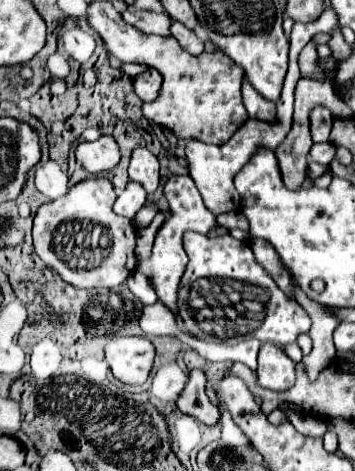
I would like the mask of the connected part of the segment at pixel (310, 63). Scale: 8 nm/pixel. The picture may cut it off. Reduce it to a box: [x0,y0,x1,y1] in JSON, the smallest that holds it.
[298,41,322,79]

